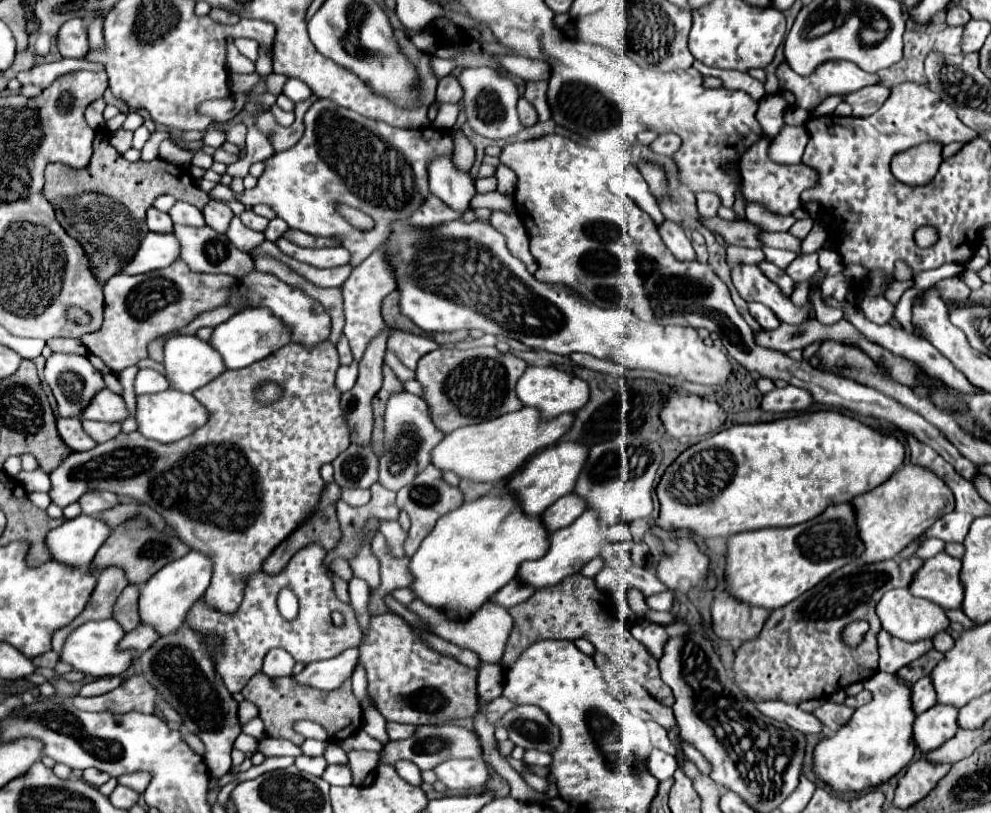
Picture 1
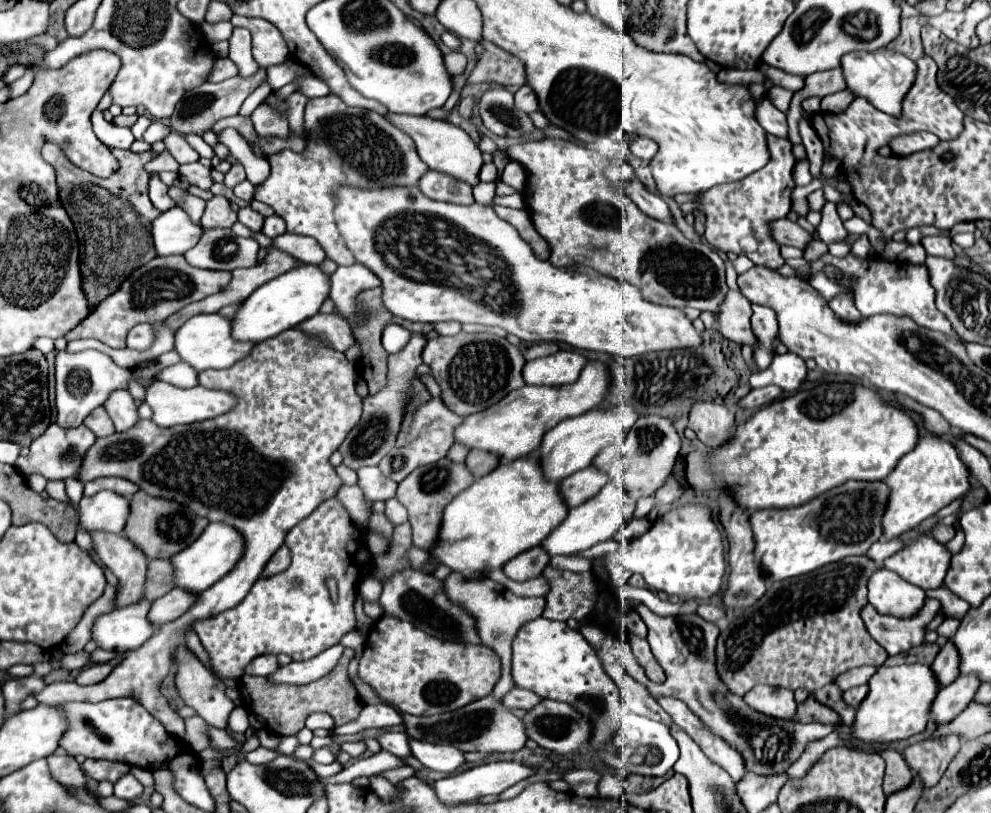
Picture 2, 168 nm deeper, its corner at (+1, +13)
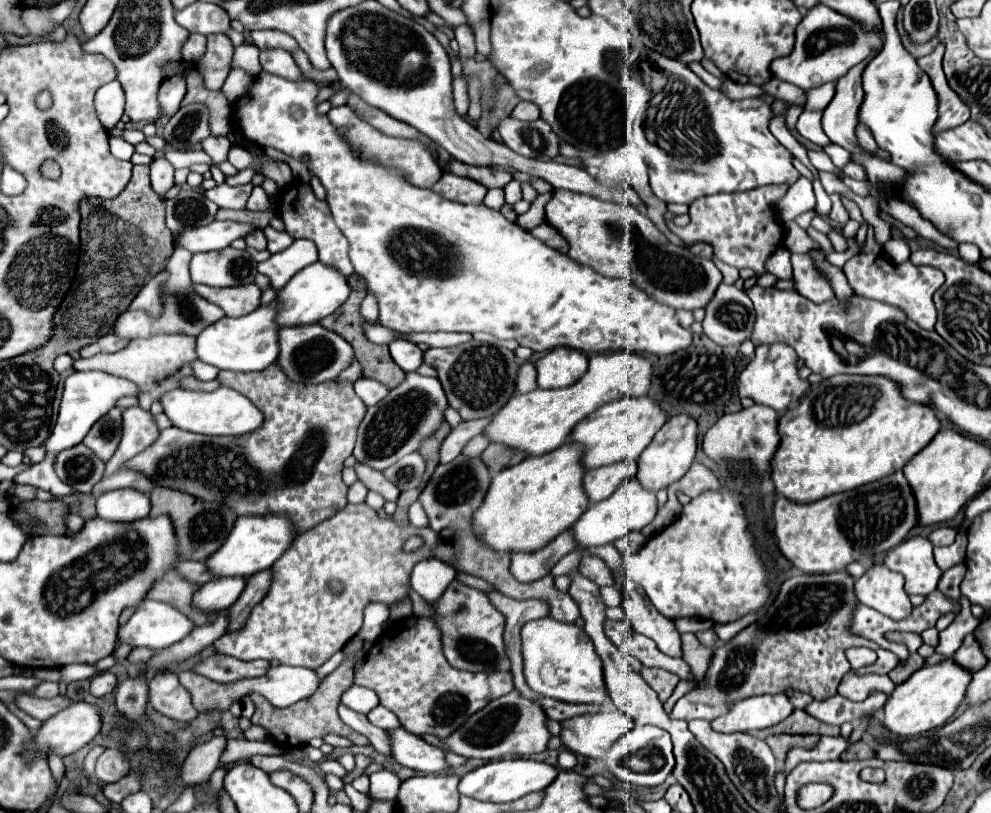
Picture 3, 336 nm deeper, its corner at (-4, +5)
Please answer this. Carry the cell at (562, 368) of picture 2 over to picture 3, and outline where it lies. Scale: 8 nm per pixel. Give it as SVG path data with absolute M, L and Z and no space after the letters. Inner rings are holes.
M555 348L537 360L539 388L567 388L573 386L589 368L583 352L573 348Z

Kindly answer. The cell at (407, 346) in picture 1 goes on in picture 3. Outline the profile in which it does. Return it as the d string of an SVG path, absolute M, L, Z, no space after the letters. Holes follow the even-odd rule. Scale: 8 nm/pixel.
M407 372L405 380L393 388L381 402L371 406L359 426L353 456L357 462L369 464L375 470L385 470L403 456L415 452L423 438L431 436L447 408L447 398L437 378L421 376L419 372Z

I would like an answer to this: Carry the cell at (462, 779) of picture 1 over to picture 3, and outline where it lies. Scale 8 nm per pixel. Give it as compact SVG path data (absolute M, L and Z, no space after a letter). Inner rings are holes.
M405 728L391 730L391 744L393 744L393 758L417 772L423 774L441 774L449 770L445 760L445 752L437 746L431 746L423 738L407 732Z

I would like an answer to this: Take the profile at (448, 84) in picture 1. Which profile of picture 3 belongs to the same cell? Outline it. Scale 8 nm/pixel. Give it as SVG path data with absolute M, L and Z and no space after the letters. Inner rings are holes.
M467 26L455 28L455 38L459 42L459 58L473 58L475 56L475 38Z

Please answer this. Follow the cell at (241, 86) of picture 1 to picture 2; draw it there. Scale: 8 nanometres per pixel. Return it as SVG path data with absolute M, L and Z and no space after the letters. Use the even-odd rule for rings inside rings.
M218 58L218 60L214 62L210 74L208 74L208 80L210 80L210 82L222 82L222 80L232 78L232 76L236 76L236 74L238 74L238 68L236 68L236 64L234 64L230 58Z

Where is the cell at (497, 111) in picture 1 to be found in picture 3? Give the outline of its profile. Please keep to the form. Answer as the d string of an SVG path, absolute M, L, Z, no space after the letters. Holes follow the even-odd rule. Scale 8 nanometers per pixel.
M505 116L497 124L497 132L503 138L503 144L521 156L551 160L559 154L559 136L541 118L535 122L521 122L513 120L513 116Z

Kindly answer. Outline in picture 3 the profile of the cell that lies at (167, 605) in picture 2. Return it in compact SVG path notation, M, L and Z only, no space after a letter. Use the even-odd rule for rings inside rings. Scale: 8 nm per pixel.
M217 578L203 584L193 594L193 608L201 612L219 612L229 608L245 588L245 578Z

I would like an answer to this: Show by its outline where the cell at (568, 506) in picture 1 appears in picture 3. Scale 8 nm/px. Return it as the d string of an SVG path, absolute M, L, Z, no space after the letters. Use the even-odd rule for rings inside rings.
M623 460L617 464L609 464L585 472L583 488L585 494L589 496L589 502L601 502L609 498L617 490L617 486L627 478L635 476L635 472L637 472L635 460Z

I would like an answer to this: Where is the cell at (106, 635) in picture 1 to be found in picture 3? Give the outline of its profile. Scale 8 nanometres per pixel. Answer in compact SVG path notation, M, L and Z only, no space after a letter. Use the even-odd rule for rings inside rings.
M143 600L139 604L137 612L129 618L129 622L119 626L117 640L121 644L129 644L133 648L145 646L151 650L163 650L163 648L169 648L171 644L179 642L181 638L185 638L191 628L193 628L193 622L185 614L181 614L177 608L173 608L171 604L155 602L155 600Z

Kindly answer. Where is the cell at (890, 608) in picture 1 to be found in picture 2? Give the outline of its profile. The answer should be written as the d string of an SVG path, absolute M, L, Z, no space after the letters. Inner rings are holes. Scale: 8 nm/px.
M886 568L872 574L868 582L868 602L880 612L896 618L912 618L924 604L924 590L902 580Z

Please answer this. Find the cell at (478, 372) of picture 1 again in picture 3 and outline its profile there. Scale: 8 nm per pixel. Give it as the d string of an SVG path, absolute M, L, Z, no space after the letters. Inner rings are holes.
M471 340L455 348L429 348L423 356L423 362L439 372L439 382L443 384L449 406L455 408L463 420L491 418L507 404L515 392L519 364L515 360L515 352L507 348Z

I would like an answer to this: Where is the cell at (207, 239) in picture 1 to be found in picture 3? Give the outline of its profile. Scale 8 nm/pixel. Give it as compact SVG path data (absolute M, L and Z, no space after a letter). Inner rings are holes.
M223 248L217 252L195 254L191 260L191 280L207 286L251 284L257 274L257 262L247 250Z

